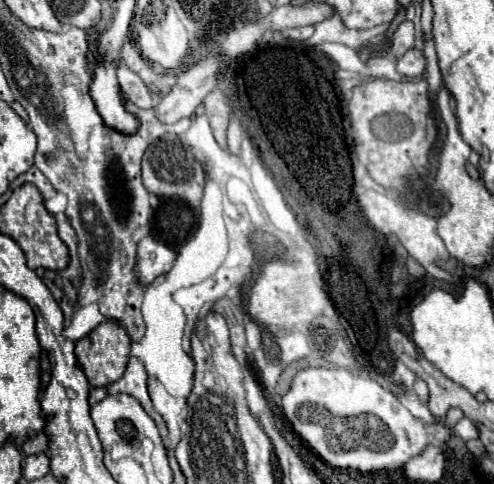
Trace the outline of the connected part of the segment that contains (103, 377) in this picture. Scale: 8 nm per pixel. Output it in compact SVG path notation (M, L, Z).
M108 319L104 323L100 323L90 335L86 335L84 339L80 339L76 343L78 365L84 369L84 373L86 373L92 387L104 387L104 385L110 385L116 379L120 379L120 375L124 373L124 367L128 365L130 343L132 341L130 341L128 333L114 319Z

